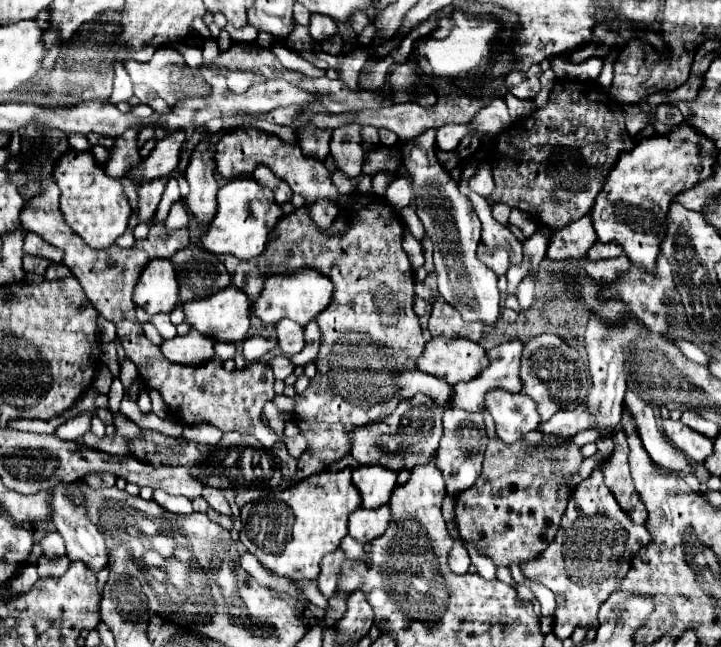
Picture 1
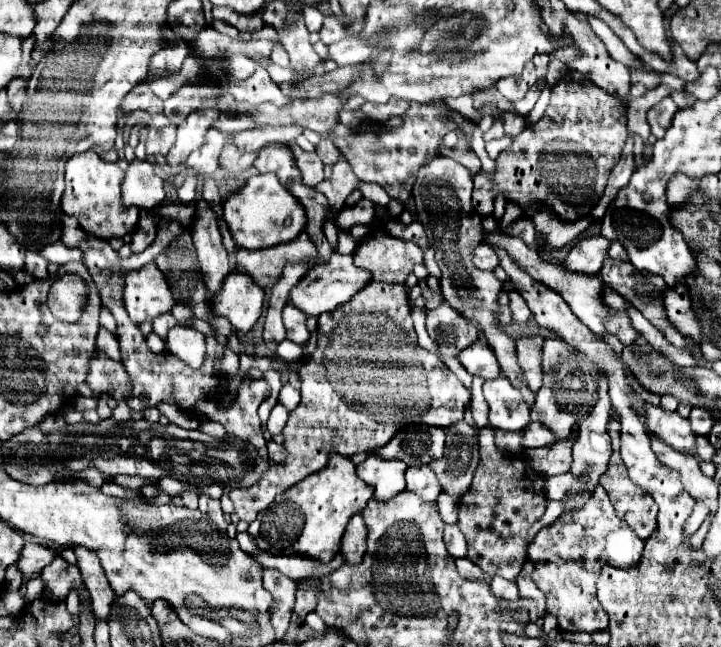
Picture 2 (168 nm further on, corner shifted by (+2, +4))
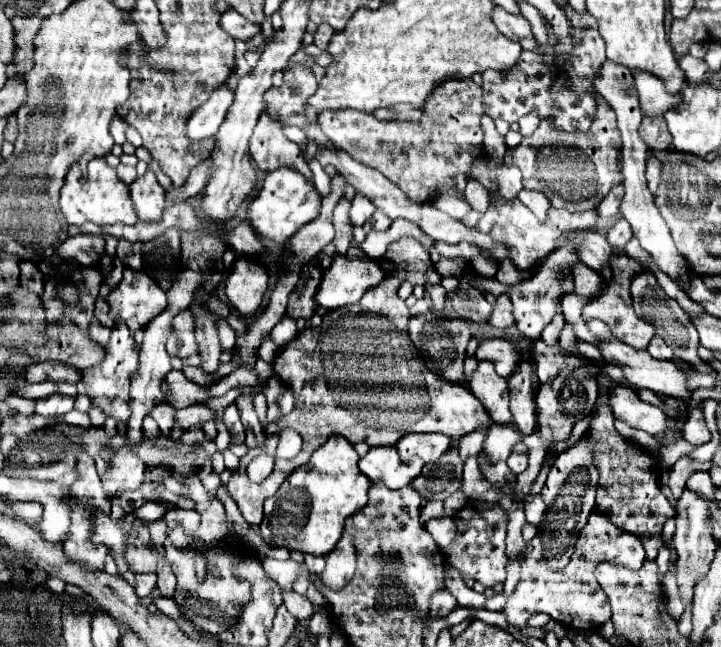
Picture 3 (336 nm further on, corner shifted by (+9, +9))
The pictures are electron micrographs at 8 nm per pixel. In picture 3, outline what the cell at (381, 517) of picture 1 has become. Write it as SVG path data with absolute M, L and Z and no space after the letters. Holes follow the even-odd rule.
M346 534L338 540L338 546L326 554L326 568L320 574L320 580L324 586L332 590L344 588L356 570L356 550L350 538Z

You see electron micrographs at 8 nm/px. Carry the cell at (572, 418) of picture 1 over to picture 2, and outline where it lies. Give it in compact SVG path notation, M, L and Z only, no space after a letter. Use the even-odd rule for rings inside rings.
M529 423L529 427L525 427L523 433L525 433L523 437L525 447L545 447L555 441L555 433L541 423Z

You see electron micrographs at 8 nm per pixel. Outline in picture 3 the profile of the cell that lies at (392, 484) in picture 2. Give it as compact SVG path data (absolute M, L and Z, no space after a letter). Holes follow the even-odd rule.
M394 446L370 448L370 452L360 458L360 470L372 482L386 482L390 488L402 488L410 484L424 468L424 462L406 464Z

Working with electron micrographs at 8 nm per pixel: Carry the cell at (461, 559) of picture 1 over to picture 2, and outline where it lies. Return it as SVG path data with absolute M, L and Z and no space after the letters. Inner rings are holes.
M457 525L445 527L445 545L447 545L447 551L451 557L455 557L455 559L467 557L467 543Z

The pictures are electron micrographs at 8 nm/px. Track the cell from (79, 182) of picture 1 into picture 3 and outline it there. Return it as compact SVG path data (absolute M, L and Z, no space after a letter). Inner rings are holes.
M94 158L86 164L86 172L80 170L80 166L72 166L70 174L66 176L66 186L62 186L60 194L60 210L68 224L84 224L86 220L104 226L104 224L136 224L138 216L134 210L134 204L130 200L128 186L118 180L116 170L106 164L104 158Z

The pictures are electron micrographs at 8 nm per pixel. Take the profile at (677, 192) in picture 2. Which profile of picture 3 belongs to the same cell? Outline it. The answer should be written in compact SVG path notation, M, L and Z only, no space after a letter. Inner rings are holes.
M650 156L648 164L646 164L646 180L648 180L648 188L652 194L656 194L656 188L660 182L660 172L662 172L662 164L654 156Z

